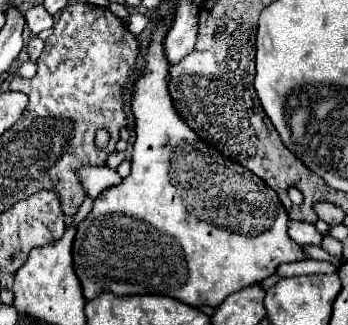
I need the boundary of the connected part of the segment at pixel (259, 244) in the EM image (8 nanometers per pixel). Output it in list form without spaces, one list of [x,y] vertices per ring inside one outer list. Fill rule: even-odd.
[[[168,16],[164,24],[154,30],[144,76],[134,86],[132,112],[136,118],[136,142],[132,172],[116,188],[102,192],[94,200],[92,212],[78,224],[72,256],[86,300],[110,290],[116,296],[170,294],[194,308],[216,308],[226,296],[272,276],[280,264],[306,258],[304,248],[288,236],[288,212],[278,200],[278,194],[244,166],[198,140],[194,130],[186,128],[184,120],[174,112],[166,82],[170,64],[162,50],[170,22],[172,18]]]

